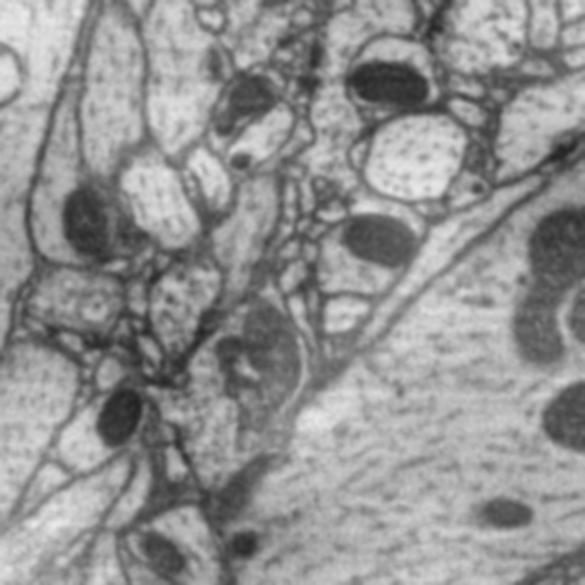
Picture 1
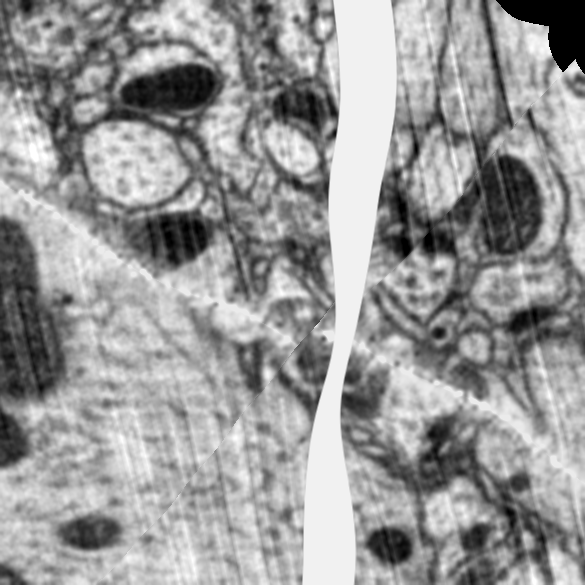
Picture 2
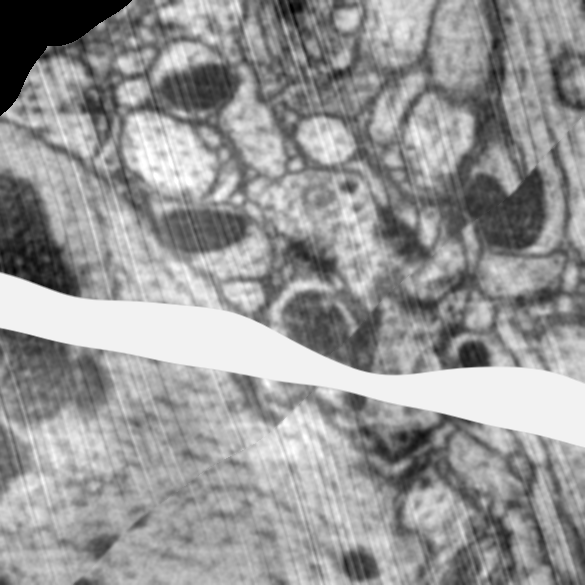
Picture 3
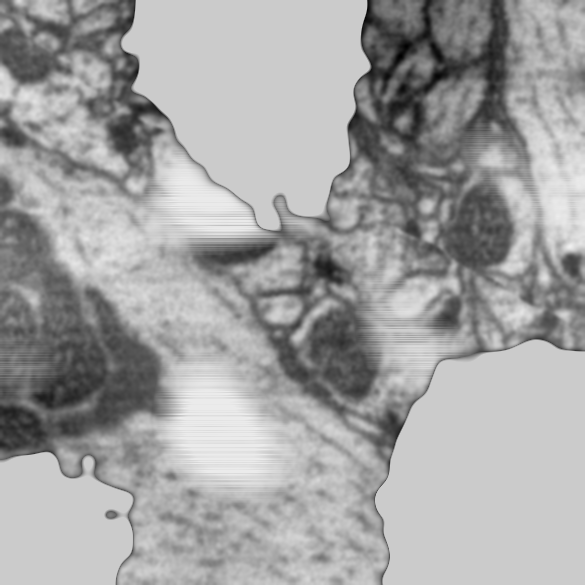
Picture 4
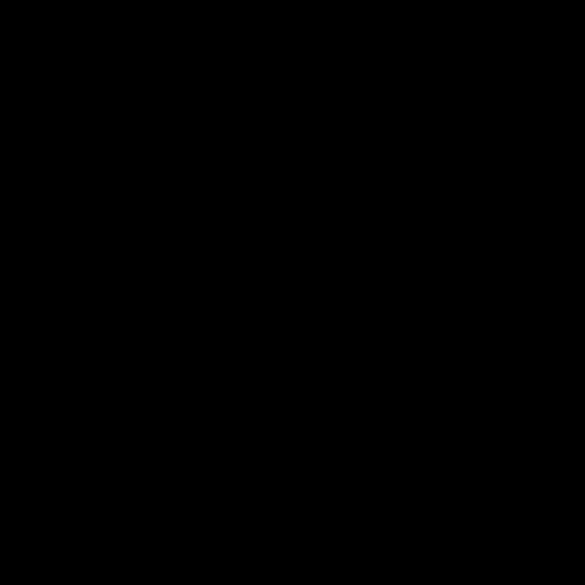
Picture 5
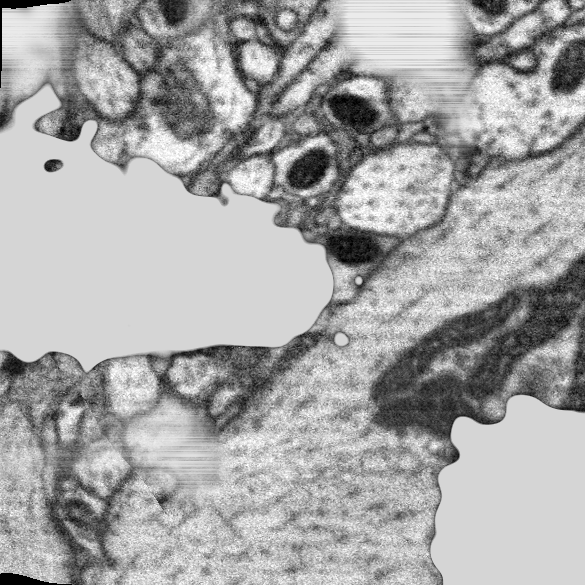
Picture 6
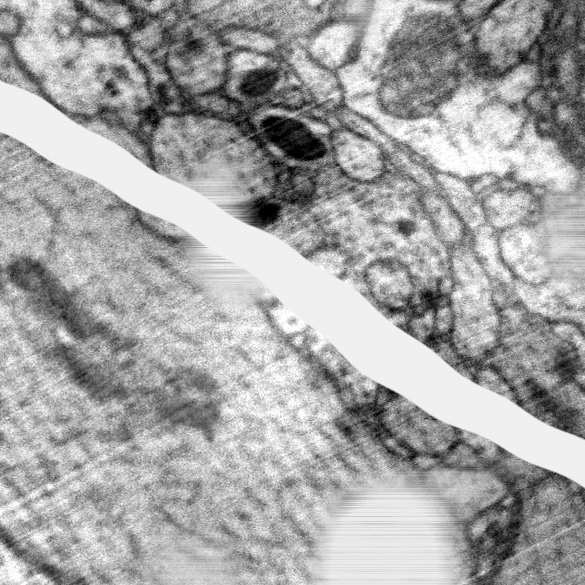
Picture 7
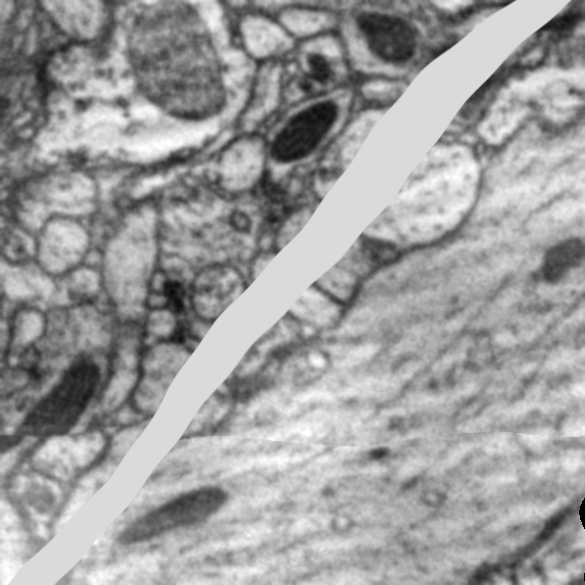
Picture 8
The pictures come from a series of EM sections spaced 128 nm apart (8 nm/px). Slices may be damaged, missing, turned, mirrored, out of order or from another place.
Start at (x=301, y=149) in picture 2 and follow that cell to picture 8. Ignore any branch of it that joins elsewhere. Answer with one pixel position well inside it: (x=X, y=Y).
(x=241, y=168)

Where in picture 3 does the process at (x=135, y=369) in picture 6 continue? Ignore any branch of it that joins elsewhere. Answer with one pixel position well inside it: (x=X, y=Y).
(x=480, y=357)

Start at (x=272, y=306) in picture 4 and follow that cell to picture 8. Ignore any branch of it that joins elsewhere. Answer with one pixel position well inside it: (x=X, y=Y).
(x=305, y=303)

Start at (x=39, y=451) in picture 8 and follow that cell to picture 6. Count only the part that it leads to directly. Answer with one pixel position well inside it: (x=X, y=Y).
(x=102, y=466)

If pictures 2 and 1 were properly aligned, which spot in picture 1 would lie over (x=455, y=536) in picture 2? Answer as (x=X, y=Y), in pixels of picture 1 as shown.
(x=173, y=540)

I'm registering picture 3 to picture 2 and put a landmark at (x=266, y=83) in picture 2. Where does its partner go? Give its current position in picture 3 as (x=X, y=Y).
(x=286, y=76)

